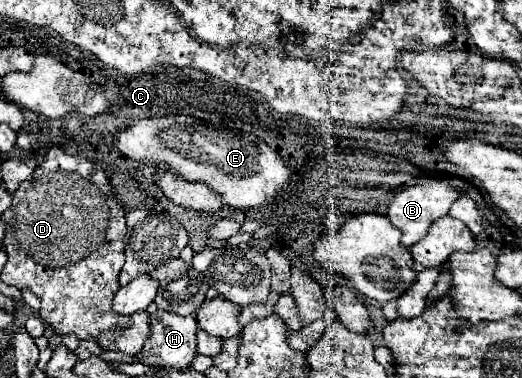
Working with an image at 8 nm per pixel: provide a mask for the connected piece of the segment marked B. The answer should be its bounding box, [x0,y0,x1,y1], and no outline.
[387,180,459,246]

